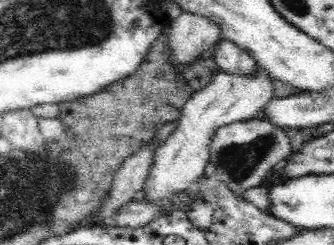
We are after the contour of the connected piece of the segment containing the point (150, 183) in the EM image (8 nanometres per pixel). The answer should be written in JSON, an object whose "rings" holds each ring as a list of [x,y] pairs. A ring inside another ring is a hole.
{"rings":[[[257,63],[250,73],[229,74],[220,71],[210,83],[194,91],[182,108],[177,127],[155,154],[153,168],[143,184],[144,198],[149,201],[161,199],[166,205],[171,193],[188,187],[189,183],[201,177],[209,162],[208,146],[215,131],[232,122],[255,119],[257,113],[263,111],[274,98],[273,82],[275,77]]]}

